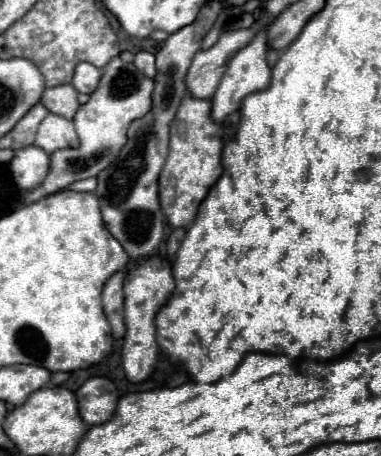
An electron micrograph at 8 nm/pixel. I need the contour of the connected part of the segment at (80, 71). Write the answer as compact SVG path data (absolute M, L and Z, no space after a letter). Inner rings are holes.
M80 62L74 70L74 78L72 78L72 86L78 90L78 92L84 92L84 94L90 94L94 92L94 88L98 86L100 82L100 76L102 72L92 66L90 62Z

